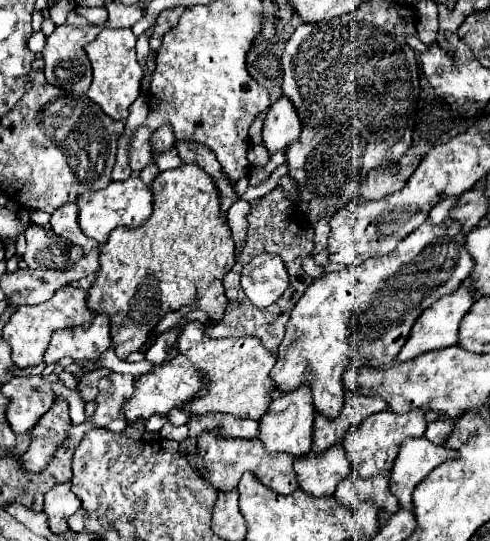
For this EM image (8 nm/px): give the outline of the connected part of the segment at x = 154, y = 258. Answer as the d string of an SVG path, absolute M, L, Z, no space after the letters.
M182 163L172 171L162 171L152 183L152 193L154 207L150 219L136 229L114 229L108 241L102 245L100 271L96 273L96 281L88 291L88 307L94 313L108 313L114 351L124 361L132 351L138 351L144 345L148 331L168 311L192 305L194 297L200 297L198 307L210 315L210 321L220 321L226 309L222 279L236 261L232 229L220 209L220 191L216 189L216 181L212 181L212 177L204 173L204 169L200 169L198 165Z

